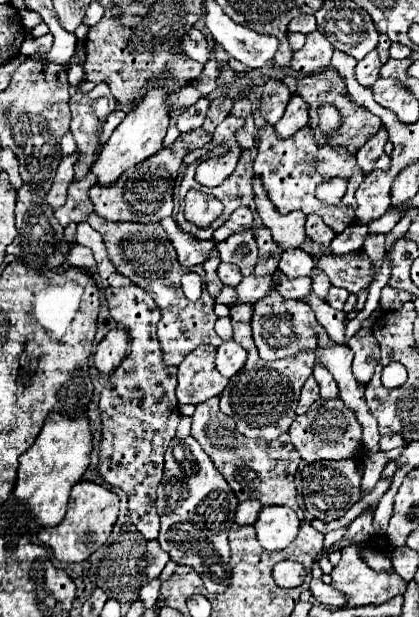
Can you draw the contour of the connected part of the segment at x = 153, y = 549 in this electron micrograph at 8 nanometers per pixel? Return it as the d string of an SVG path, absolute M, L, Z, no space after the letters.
M150 540L150 542L146 544L146 560L148 560L146 576L152 580L152 578L156 578L156 576L162 572L162 568L164 568L166 562L170 560L170 556L168 556L166 550L160 548L158 540Z

